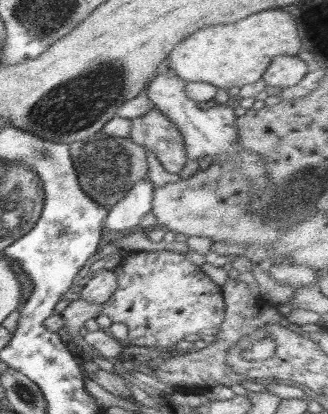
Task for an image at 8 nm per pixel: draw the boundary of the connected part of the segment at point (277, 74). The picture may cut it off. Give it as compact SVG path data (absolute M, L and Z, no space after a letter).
M279 55L272 59L261 78L267 85L285 88L294 87L308 73L306 63L298 56Z

